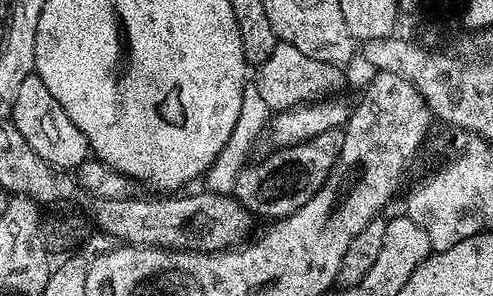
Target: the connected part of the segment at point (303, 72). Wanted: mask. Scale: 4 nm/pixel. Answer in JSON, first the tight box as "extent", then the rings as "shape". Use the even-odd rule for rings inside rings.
{"extent":[256,42,346,113],"shape":[[[279,42],[278,47],[272,49],[272,57],[268,57],[268,61],[264,61],[256,68],[256,85],[260,89],[260,97],[264,97],[264,105],[268,105],[271,112],[277,113],[341,92],[338,90],[346,83],[342,71],[341,66],[321,63],[300,53],[300,49]]]}

